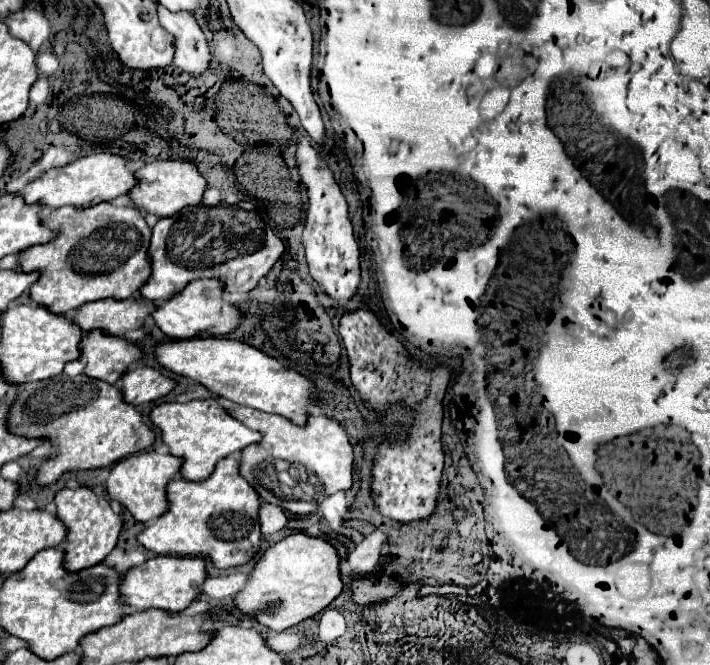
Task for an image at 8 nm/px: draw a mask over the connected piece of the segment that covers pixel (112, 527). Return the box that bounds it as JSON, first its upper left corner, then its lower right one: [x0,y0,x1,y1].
[55,488,121,572]

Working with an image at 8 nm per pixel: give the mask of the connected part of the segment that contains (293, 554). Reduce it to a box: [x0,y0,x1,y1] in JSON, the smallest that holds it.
[233,532,343,632]

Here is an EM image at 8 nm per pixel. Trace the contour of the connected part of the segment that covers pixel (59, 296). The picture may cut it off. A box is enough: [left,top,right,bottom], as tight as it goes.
[17,202,151,314]

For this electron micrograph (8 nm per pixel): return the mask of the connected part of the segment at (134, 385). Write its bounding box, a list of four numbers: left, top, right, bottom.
[119,366,175,406]

